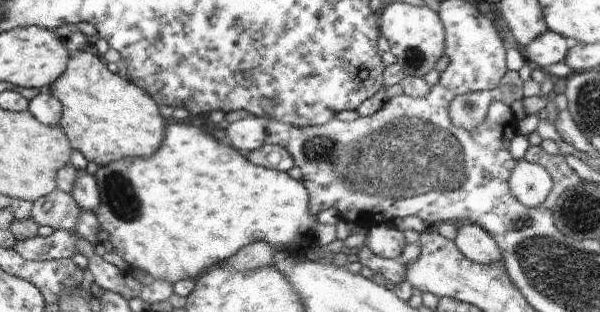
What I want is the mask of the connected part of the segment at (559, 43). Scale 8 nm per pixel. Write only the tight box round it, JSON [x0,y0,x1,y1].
[523,30,576,70]

